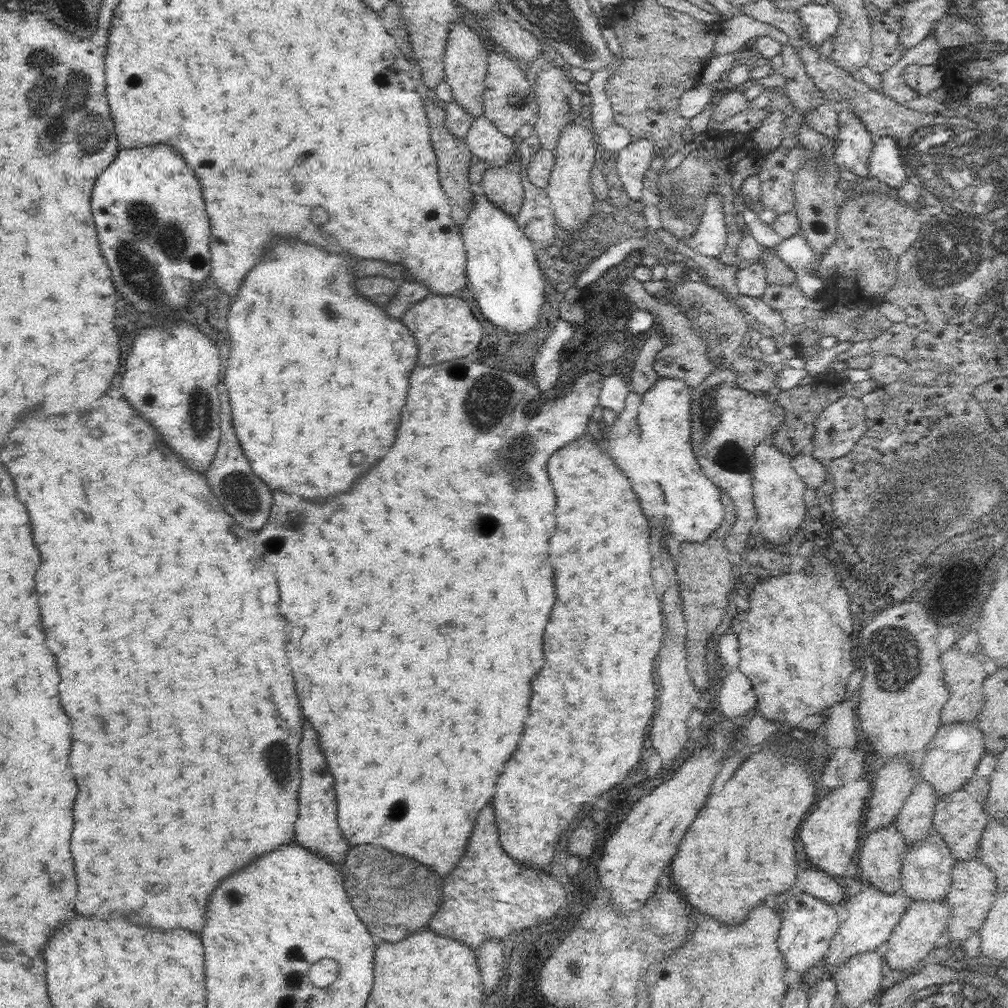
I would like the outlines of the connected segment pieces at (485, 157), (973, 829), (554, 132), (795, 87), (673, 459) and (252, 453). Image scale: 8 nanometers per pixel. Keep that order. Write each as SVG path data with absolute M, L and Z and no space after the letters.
M483 114L472 121L465 142L474 157L494 168L511 162L511 156L517 152L517 140L502 134Z
M977 771L967 785L952 794L940 796L933 812L933 828L946 841L955 860L965 861L979 855L979 844L989 815L983 808L988 798L990 778L982 777Z
M548 59L546 65L542 68L536 82L534 90L537 94L537 119L534 122L535 131L539 138L539 145L546 150L555 152L556 144L560 139L560 133L575 120L583 118L586 112L586 96L580 91L578 85L568 80L569 75L566 70L561 70L556 66L551 66L551 60Z
M784 45L781 50L784 66L781 72L788 83L784 92L800 114L806 114L808 109L824 103L822 91L812 83L812 79L805 72L800 53L792 45Z
M660 377L641 397L637 414L641 435L636 448L638 456L642 454L642 464L646 464L646 476L654 476L654 480L658 480L658 488L662 488L662 512L666 512L666 528L670 528L670 536L681 543L706 543L708 537L722 524L725 507L719 487L706 476L692 450L691 402L691 389L686 382L678 378Z
M278 242L268 256L262 258L258 266L254 266L240 286L238 296L232 300L230 311L227 315L227 325L230 334L230 355L227 360L224 383L229 393L233 429L238 442L249 460L252 472L262 478L271 490L290 490L300 494L306 500L324 500L340 492L348 492L352 484L364 476L372 464L376 464L386 452L392 448L396 440L398 420L400 412L406 404L408 394L408 378L410 372L416 368L418 360L418 345L413 334L401 321L401 318L393 318L382 306L366 300L357 292L356 280L357 260L349 252L324 252L322 248L312 248L312 244L304 242Z

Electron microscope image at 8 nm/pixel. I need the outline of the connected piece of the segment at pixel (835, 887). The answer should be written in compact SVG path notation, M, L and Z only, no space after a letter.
M799 868L797 883L797 889L817 896L820 900L824 900L826 904L831 904L834 907L839 903L845 904L846 898L840 884L818 868Z

